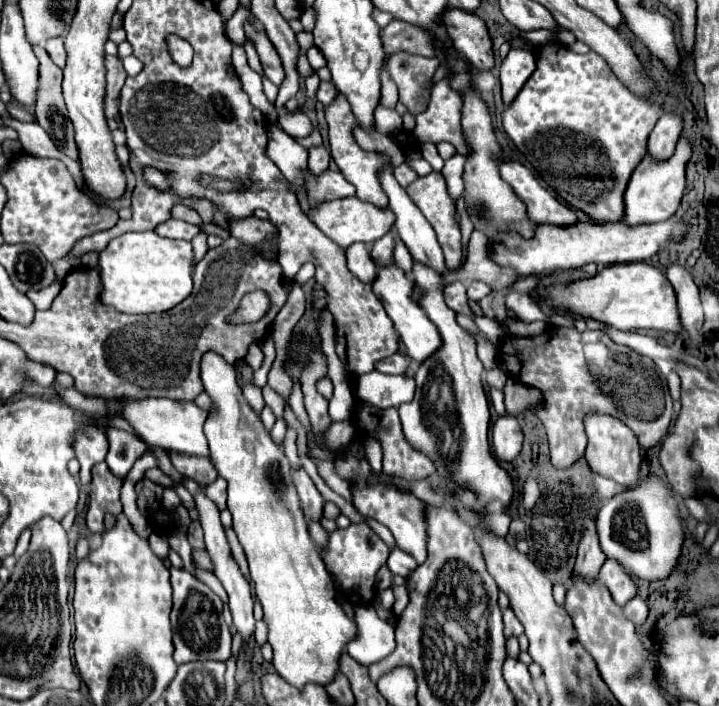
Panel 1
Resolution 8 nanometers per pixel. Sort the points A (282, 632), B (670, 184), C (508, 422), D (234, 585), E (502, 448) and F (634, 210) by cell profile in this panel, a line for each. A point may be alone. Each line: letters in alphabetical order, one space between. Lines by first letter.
A
B F
C E
D

